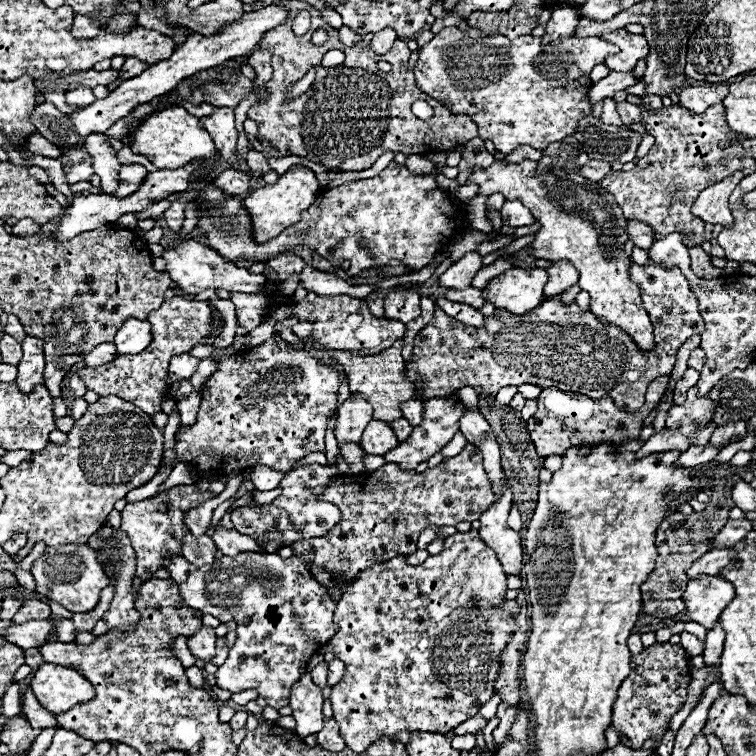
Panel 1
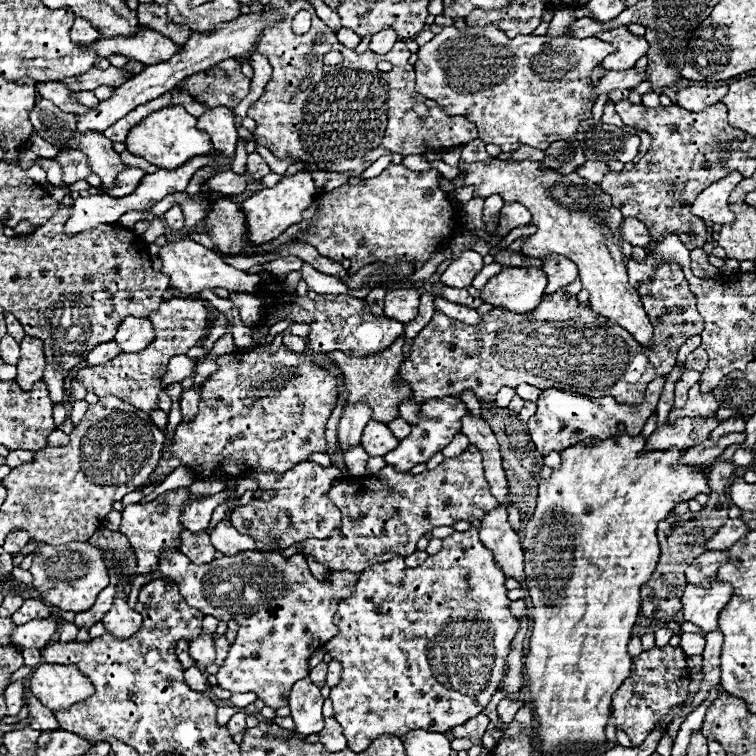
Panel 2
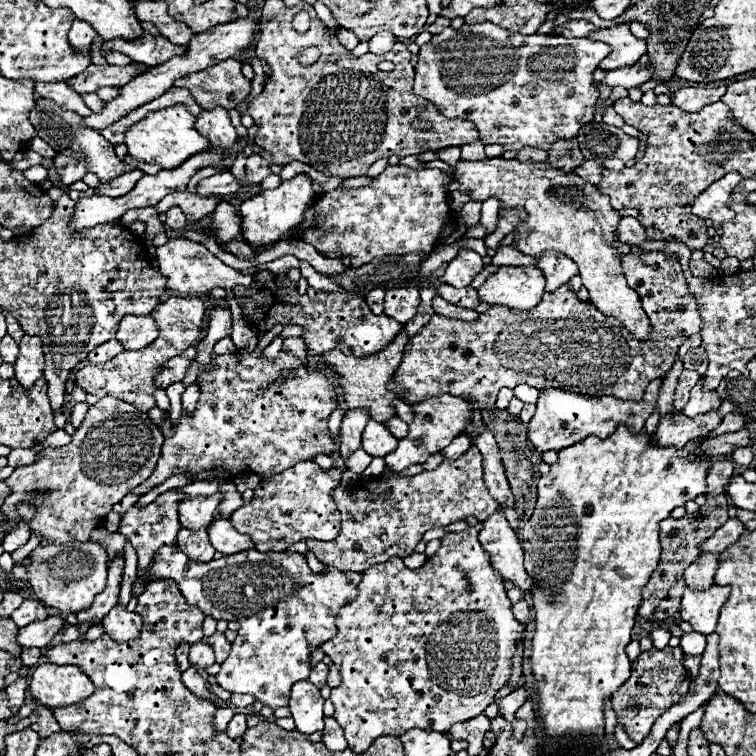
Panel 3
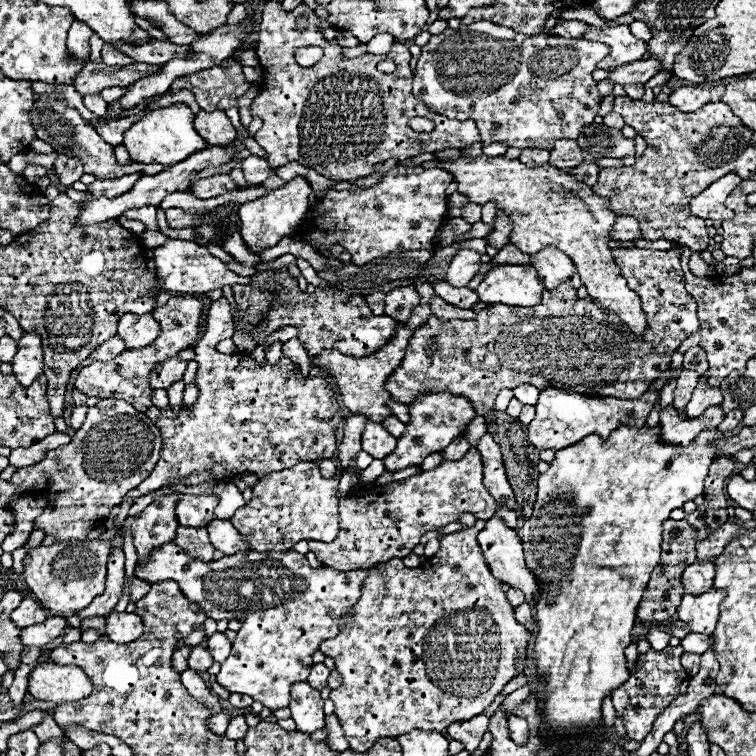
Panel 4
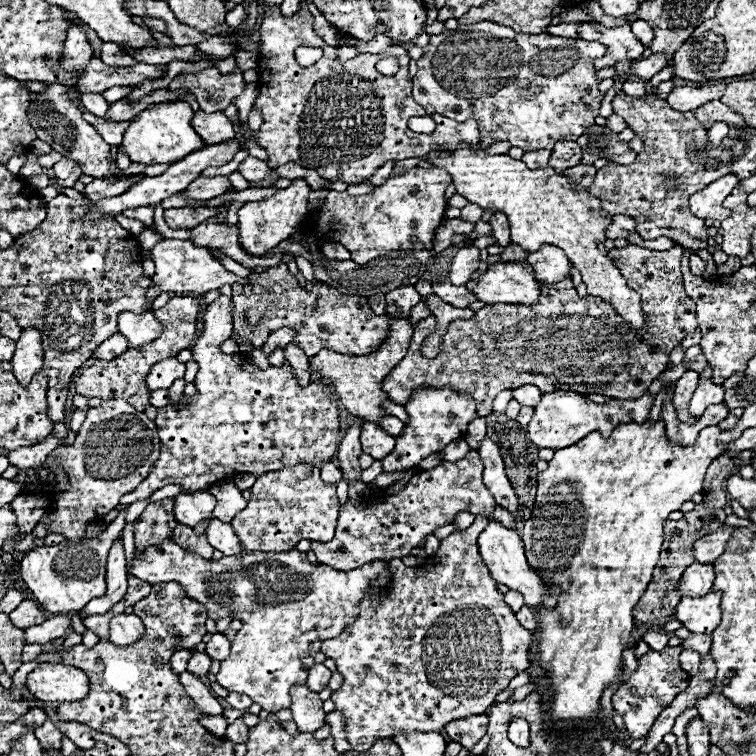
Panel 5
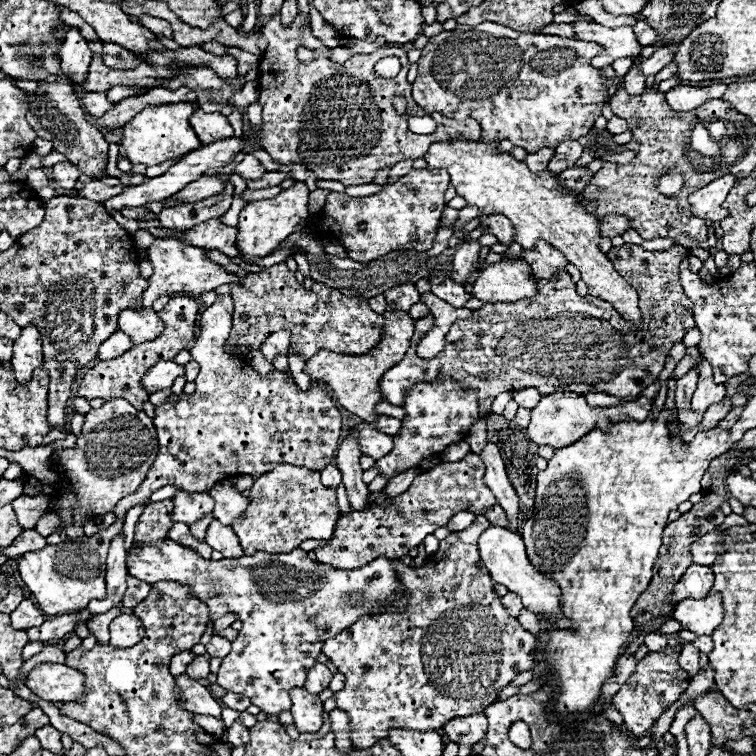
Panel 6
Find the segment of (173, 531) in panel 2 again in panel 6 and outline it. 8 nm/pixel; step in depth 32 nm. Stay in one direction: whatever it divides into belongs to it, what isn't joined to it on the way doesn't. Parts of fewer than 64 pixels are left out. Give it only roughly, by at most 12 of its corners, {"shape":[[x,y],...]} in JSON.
{"shape":[[172,500],[150,502],[136,524],[136,546],[168,538]]}

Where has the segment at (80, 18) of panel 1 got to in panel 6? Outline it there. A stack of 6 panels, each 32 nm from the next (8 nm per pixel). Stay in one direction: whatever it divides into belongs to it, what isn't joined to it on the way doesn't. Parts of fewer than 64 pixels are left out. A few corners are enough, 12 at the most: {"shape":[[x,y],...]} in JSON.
{"shape":[[68,28],[60,70],[84,80],[92,50],[78,28]]}

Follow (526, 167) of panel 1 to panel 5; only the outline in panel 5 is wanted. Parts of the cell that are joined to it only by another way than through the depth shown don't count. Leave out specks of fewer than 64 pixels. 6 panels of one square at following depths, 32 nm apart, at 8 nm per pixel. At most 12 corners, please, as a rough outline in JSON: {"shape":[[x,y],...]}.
{"shape":[[470,144],[428,160],[504,212],[524,252],[562,248],[588,294],[642,330],[604,248],[612,216],[550,166]]}

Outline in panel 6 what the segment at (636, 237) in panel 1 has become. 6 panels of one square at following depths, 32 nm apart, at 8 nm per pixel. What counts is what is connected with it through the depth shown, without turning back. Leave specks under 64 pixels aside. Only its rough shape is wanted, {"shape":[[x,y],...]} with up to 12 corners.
{"shape":[[604,216],[602,234],[622,236],[632,224],[626,216]]}

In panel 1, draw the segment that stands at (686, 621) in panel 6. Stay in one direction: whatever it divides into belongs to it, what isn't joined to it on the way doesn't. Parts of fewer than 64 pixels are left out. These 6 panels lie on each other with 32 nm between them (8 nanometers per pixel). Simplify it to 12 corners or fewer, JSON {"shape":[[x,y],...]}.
{"shape":[[698,576],[682,596],[686,616],[712,628],[734,600],[720,576]]}

